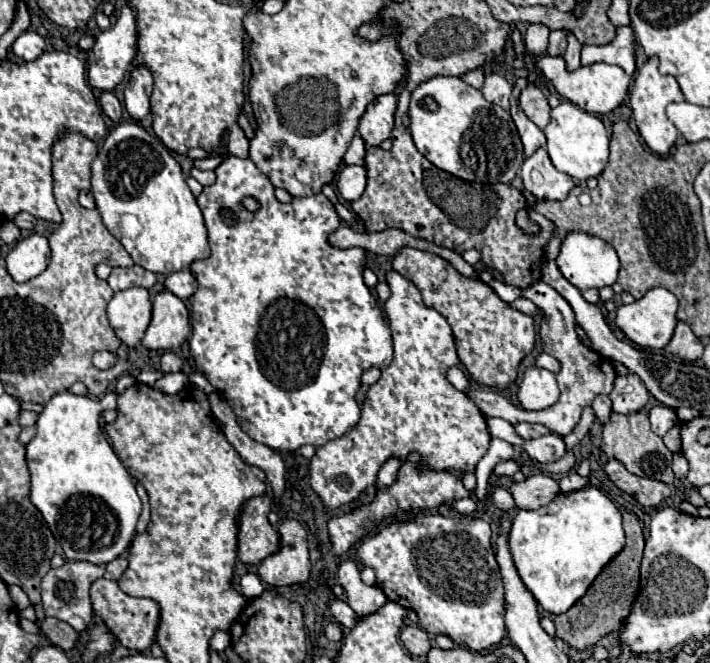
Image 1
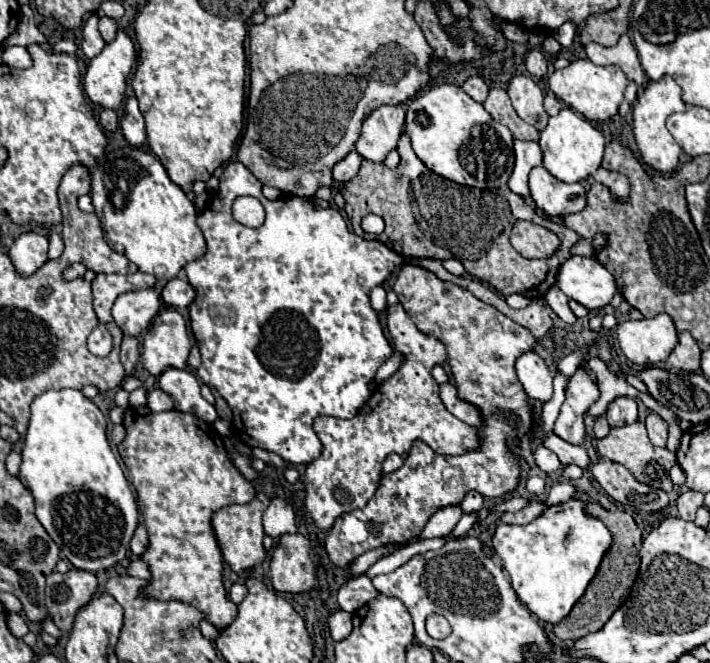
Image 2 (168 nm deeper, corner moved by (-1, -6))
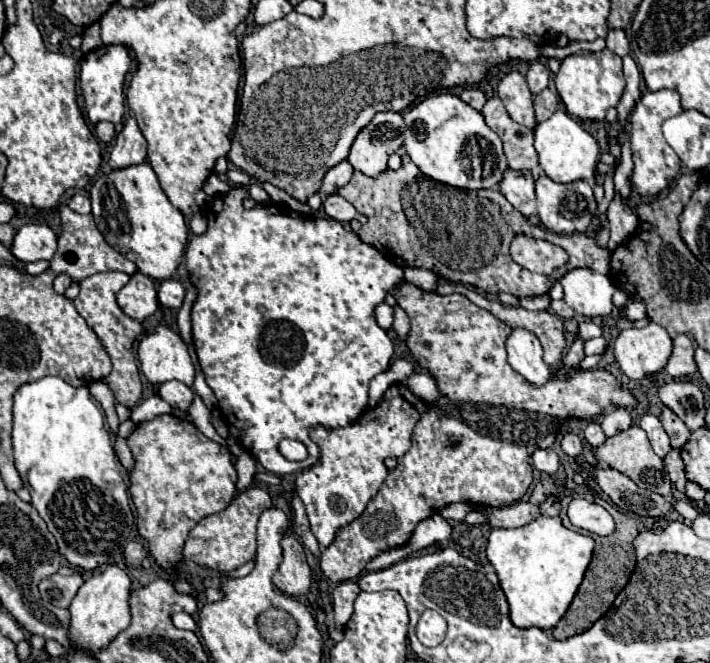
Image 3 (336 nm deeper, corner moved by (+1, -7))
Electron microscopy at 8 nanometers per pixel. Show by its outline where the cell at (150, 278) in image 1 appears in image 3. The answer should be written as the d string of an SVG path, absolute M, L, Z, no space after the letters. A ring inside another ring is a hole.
M123 272L93 274L81 282L81 290L73 300L73 304L79 316L85 318L85 322L93 328L93 332L97 334L99 342L103 344L105 352L111 358L112 371L103 382L113 390L117 402L121 402L127 408L133 408L141 400L141 377L136 355L133 352L133 342L143 332L143 326L139 326L137 320L125 316L117 304L117 292L123 288L125 280L129 280L129 276Z

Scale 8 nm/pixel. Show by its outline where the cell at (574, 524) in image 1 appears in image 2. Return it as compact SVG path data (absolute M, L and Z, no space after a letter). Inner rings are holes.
M581 499L551 505L527 525L499 525L493 535L495 553L501 557L517 597L541 621L553 625L565 619L581 599L611 543L613 535L607 525L587 513L587 501Z

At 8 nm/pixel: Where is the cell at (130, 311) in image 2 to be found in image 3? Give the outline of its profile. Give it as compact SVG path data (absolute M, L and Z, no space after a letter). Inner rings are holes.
M135 272L131 276L131 280L119 290L117 302L127 316L131 316L139 322L143 322L147 316L151 316L159 306L157 292L155 292L151 278L141 272Z

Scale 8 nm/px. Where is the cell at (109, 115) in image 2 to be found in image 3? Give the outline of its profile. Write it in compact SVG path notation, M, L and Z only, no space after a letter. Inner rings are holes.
M99 122L95 126L95 136L101 142L111 142L111 138L115 136L115 126L113 124L107 124L107 122Z

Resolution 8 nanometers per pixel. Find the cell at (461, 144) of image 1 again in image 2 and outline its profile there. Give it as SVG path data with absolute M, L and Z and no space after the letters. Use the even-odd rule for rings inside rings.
M437 85L409 103L405 131L411 137L415 155L437 175L459 185L497 189L507 185L515 167L513 135L495 121L481 103L457 85Z

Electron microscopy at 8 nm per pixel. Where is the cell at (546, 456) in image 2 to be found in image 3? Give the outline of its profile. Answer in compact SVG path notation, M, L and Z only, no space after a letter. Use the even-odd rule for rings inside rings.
M535 450L531 458L533 458L533 466L539 472L555 474L557 468L559 468L559 456L553 450Z

